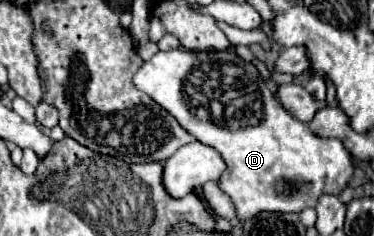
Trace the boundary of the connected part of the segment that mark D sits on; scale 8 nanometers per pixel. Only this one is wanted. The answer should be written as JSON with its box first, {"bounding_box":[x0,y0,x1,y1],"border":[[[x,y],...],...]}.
{"bounding_box":[133,50,353,220],"border":[[[231,50],[157,52],[137,70],[133,84],[165,108],[195,140],[221,154],[227,168],[217,186],[233,200],[239,220],[249,220],[259,212],[315,208],[321,194],[339,194],[353,176],[351,154],[343,142],[315,136],[305,122],[279,104],[257,68]]]}

